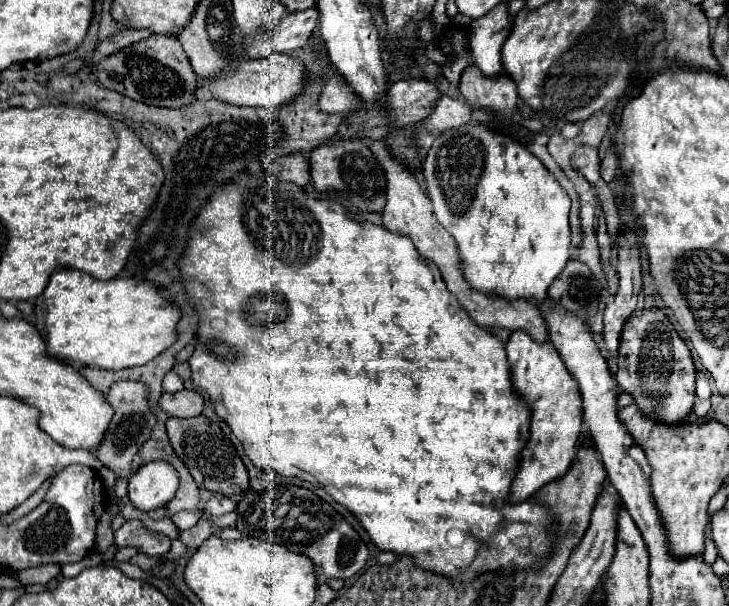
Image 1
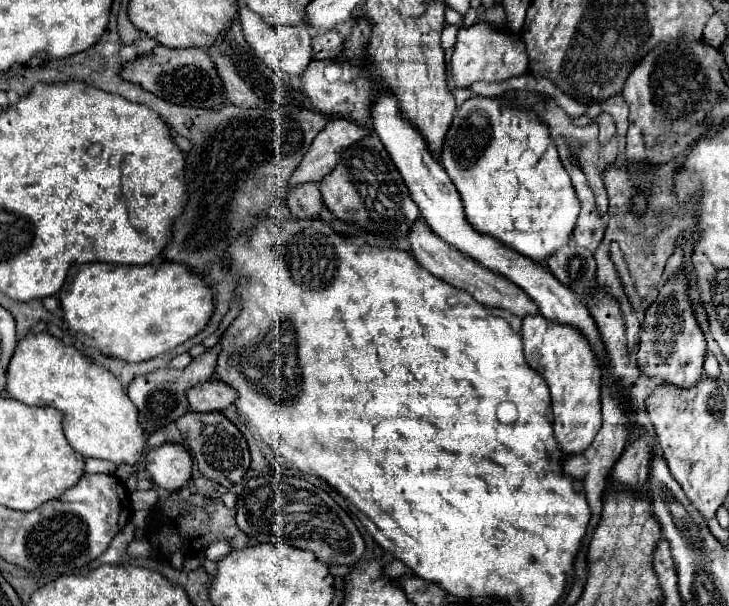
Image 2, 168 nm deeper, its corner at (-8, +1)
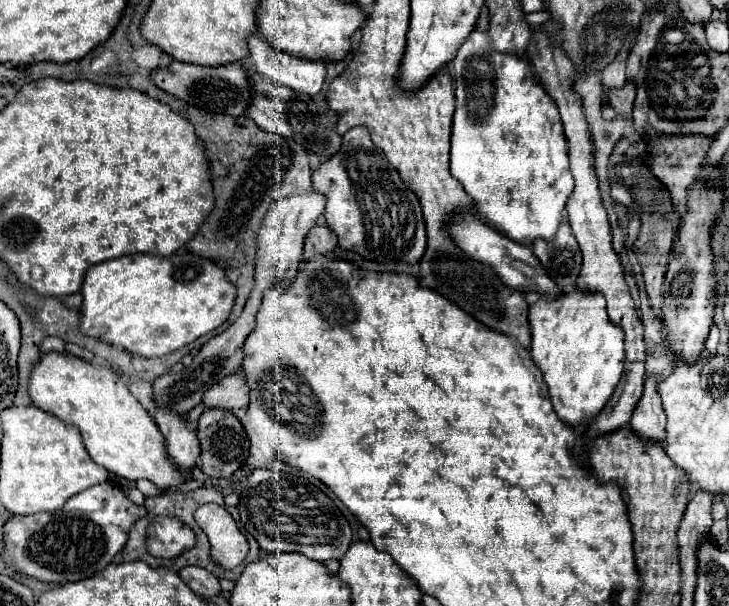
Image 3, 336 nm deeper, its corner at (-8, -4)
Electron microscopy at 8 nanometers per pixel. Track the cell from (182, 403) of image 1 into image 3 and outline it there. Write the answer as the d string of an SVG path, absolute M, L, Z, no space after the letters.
M239 373L221 379L221 383L209 387L203 395L203 405L207 409L239 409L249 405L249 389L245 387Z

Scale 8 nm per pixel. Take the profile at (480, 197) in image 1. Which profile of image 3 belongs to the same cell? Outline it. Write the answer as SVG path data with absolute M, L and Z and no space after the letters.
M473 33L461 43L453 59L455 115L451 135L451 175L463 185L481 221L505 237L531 245L535 239L553 241L567 217L567 199L573 193L567 141L553 99L535 79L527 59L503 55L489 47L485 33Z

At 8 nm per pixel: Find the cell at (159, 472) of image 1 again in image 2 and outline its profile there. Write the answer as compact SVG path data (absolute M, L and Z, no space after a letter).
M165 442L157 448L151 448L145 456L145 470L151 474L151 480L157 488L179 490L191 478L193 460L183 446Z

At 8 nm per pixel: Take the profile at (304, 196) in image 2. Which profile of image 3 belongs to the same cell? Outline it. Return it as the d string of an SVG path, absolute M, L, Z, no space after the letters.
M317 223L311 227L311 231L305 237L303 247L303 259L311 259L317 253L331 253L337 245L337 239L333 231L325 223Z

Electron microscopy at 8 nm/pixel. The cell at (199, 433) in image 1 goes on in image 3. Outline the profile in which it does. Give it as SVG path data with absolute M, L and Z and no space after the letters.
M207 409L197 425L197 437L201 443L201 471L209 477L223 479L231 477L249 457L249 439L243 425L231 411L225 409Z

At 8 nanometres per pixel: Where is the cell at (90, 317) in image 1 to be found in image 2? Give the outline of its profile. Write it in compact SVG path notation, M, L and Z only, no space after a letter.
M101 262L77 264L69 270L59 298L65 312L65 322L69 324L69 332L79 342L125 362L151 360L187 342L207 326L215 308L211 288L183 262L155 262L155 266L125 266Z

